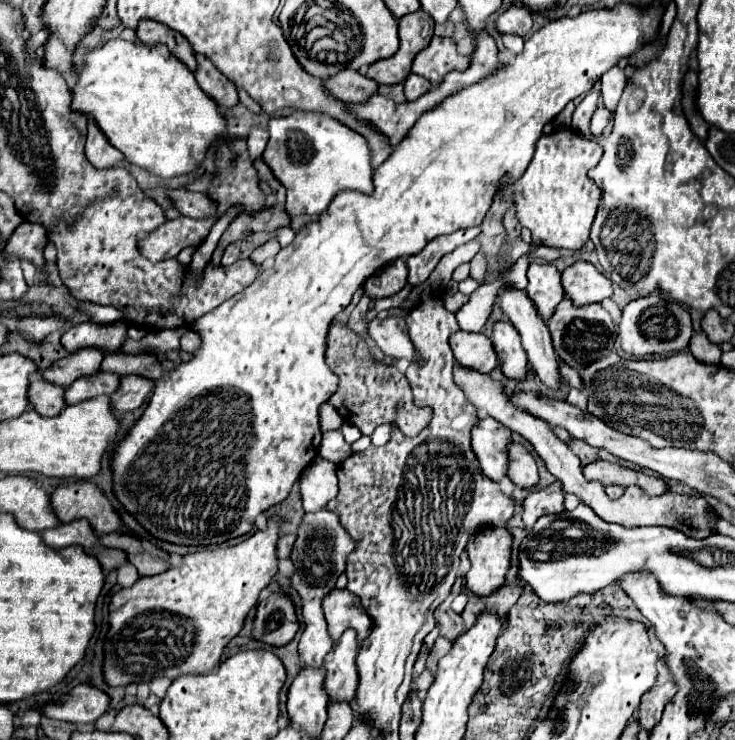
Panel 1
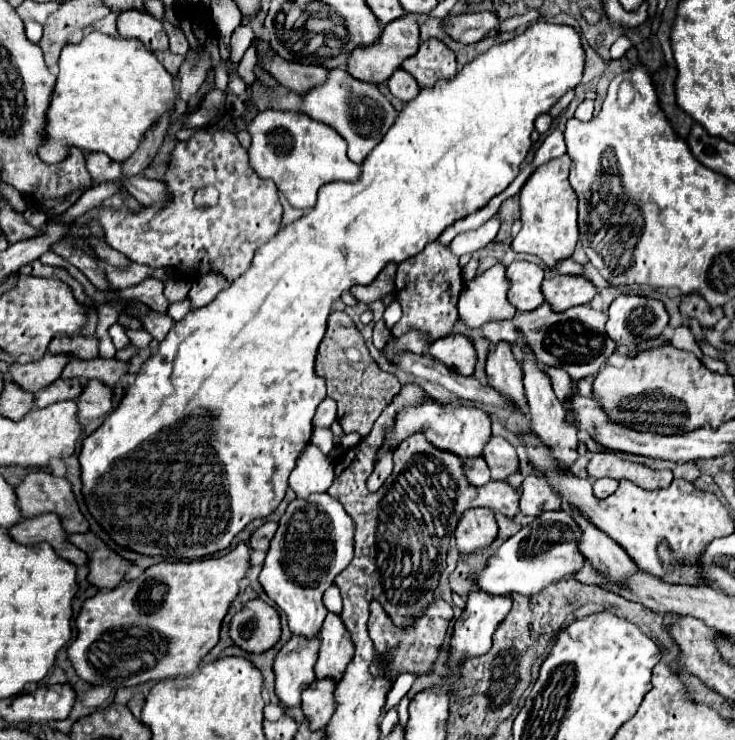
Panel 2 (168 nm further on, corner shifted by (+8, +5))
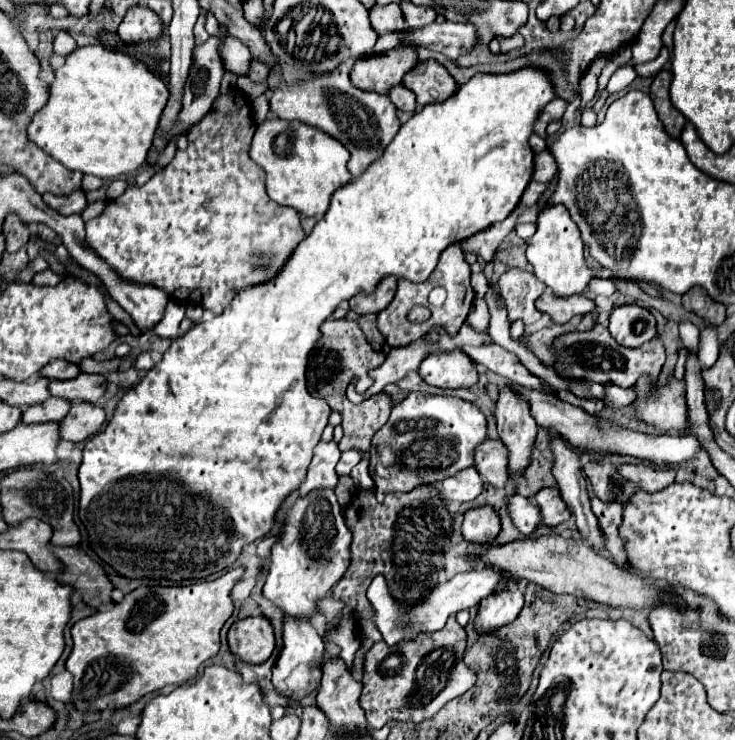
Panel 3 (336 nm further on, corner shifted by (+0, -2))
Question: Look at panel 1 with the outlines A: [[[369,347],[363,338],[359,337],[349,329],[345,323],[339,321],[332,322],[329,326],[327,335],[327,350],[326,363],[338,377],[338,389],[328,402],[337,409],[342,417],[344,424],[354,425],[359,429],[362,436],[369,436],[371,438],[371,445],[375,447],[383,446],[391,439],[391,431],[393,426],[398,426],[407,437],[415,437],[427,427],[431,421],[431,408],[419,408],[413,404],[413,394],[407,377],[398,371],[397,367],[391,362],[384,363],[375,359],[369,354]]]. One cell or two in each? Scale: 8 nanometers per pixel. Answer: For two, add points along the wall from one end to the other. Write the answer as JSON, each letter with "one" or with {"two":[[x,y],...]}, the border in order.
{"A":{"two":[[395,424],[393,422],[384,422],[377,426],[370,435]]}}

